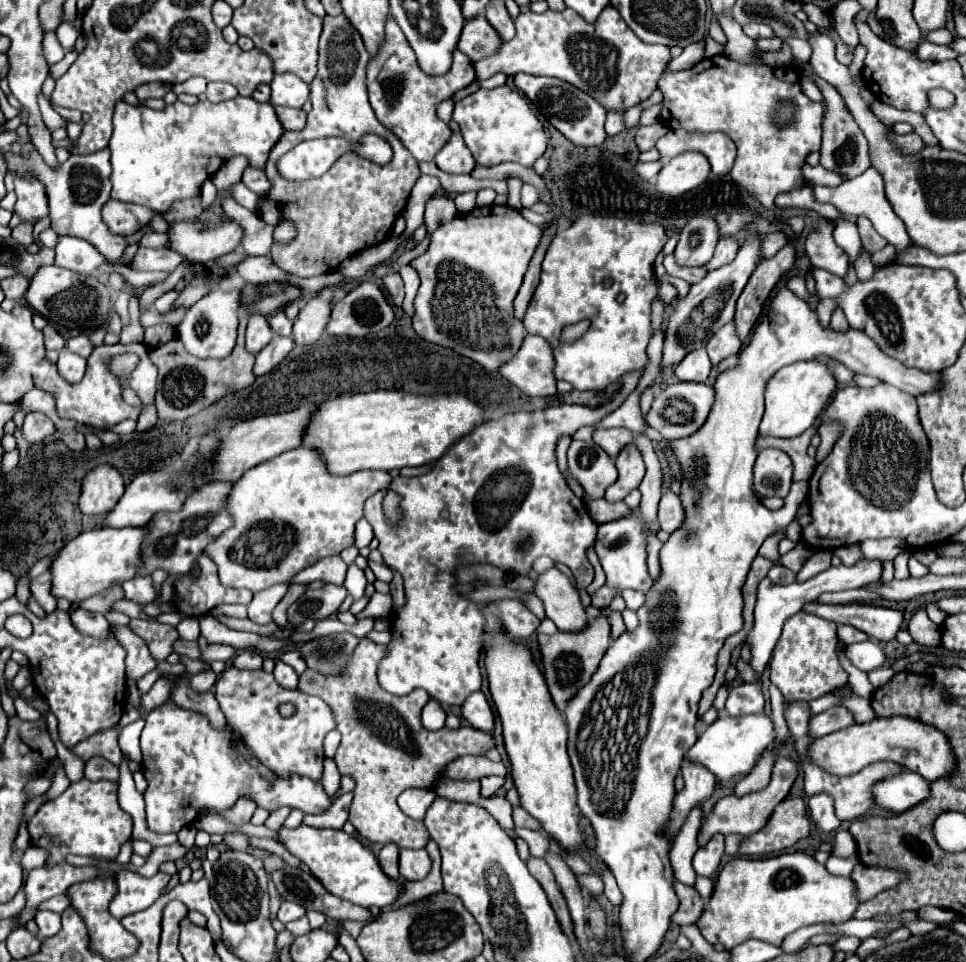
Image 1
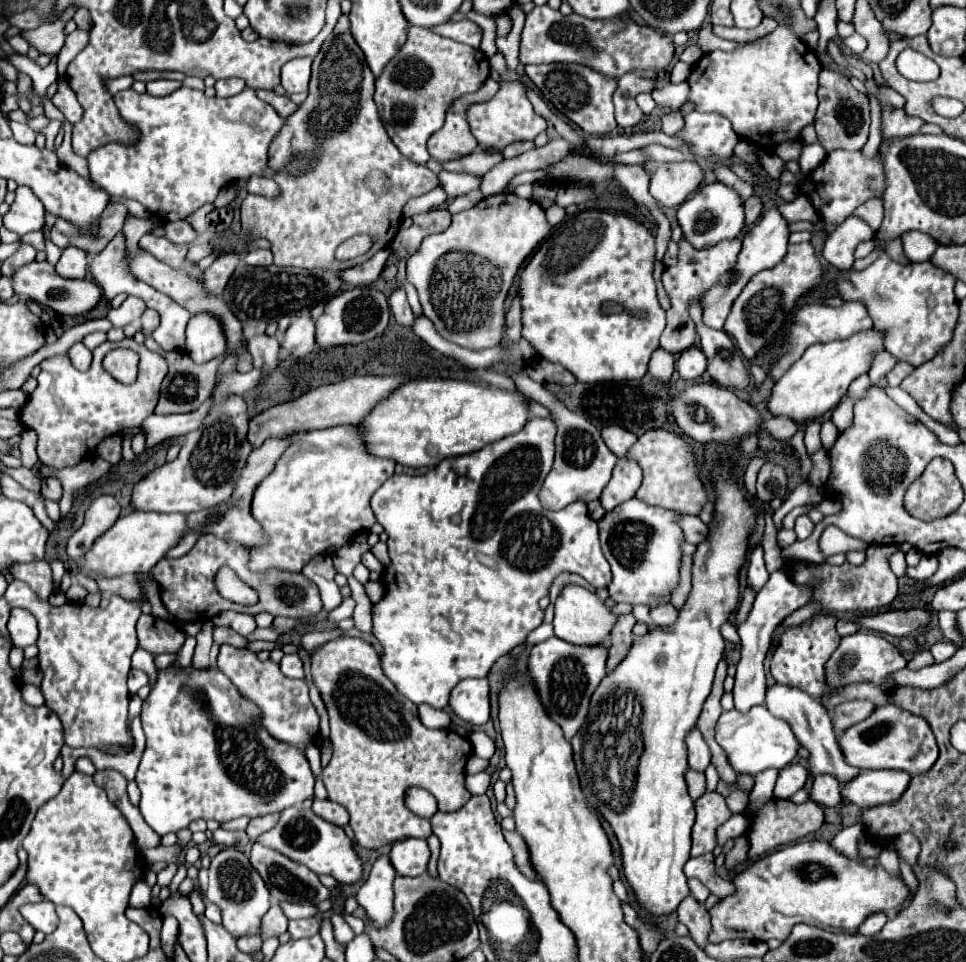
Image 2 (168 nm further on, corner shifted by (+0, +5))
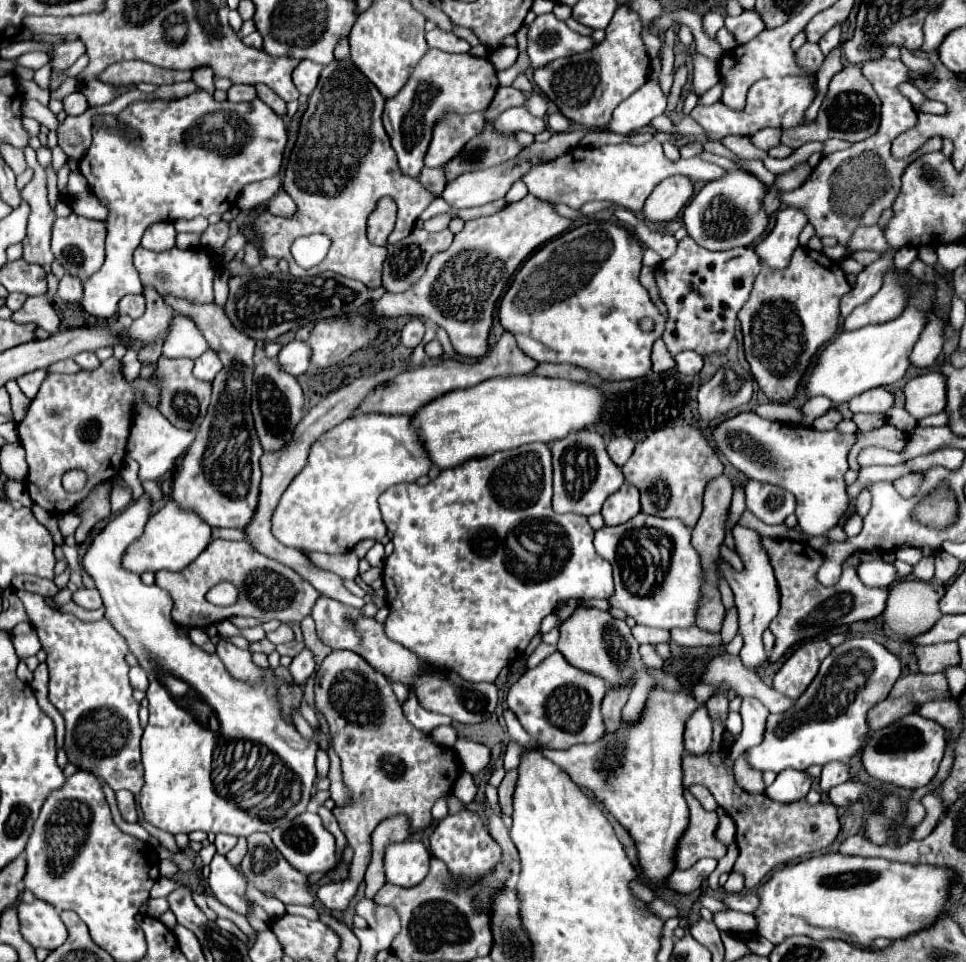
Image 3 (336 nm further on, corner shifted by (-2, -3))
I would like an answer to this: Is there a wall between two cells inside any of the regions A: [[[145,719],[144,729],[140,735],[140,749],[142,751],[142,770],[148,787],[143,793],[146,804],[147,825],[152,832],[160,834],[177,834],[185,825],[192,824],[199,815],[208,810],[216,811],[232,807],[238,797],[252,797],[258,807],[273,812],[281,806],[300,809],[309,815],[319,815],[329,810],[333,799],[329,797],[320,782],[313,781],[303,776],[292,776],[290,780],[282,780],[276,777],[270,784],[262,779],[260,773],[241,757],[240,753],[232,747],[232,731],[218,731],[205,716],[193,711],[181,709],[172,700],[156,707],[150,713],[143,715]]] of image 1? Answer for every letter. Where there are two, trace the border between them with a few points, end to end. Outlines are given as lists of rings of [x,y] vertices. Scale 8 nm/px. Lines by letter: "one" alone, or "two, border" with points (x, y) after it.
A: one

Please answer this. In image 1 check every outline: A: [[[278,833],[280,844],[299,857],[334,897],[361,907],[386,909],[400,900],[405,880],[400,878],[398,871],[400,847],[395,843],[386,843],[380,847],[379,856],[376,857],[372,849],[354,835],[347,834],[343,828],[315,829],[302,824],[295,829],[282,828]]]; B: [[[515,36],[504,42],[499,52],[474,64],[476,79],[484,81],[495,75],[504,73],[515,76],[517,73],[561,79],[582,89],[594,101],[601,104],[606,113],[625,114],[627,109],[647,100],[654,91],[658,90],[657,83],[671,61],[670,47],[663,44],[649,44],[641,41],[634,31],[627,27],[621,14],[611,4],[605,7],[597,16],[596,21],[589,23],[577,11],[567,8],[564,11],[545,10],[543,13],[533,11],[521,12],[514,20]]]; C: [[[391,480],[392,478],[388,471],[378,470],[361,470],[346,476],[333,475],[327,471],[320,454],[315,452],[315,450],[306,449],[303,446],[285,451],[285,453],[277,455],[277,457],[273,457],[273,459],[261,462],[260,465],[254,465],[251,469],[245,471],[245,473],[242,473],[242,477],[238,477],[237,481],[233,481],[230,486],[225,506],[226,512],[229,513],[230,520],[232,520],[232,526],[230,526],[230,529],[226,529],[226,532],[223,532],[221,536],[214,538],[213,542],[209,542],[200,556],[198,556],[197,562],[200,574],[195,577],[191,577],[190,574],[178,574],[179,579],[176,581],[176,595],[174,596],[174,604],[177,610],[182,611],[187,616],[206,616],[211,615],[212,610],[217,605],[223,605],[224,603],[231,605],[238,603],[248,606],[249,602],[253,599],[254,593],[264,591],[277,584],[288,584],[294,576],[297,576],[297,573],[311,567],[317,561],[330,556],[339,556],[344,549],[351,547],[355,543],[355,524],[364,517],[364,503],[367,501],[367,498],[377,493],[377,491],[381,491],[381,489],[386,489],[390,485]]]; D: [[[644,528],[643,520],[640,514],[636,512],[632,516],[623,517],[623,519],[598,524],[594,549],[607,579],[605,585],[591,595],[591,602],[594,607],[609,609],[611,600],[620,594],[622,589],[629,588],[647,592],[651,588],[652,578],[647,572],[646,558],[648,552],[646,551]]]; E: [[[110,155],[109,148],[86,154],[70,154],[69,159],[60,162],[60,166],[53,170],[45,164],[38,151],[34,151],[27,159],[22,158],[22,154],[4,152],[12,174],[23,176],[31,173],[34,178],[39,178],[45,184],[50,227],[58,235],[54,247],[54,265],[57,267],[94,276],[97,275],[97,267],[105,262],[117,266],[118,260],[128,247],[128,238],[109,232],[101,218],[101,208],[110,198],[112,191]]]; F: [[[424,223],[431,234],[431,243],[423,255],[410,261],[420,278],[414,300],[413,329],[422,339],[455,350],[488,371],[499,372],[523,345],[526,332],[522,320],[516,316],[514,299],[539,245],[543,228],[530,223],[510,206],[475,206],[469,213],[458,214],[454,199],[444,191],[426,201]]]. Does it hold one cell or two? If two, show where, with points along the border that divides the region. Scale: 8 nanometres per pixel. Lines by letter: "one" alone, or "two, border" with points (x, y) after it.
A: two, border (377, 857), (377, 862), (387, 874), (393, 878), (399, 878)
B: one
C: two, border (202, 553), (204, 552), (215, 563), (217, 577), (225, 586), (244, 587), (253, 594)
D: one
E: two, border (58, 236), (66, 234), (84, 238), (103, 255), (106, 261)
F: two, border (458, 215), (442, 222), (431, 234)

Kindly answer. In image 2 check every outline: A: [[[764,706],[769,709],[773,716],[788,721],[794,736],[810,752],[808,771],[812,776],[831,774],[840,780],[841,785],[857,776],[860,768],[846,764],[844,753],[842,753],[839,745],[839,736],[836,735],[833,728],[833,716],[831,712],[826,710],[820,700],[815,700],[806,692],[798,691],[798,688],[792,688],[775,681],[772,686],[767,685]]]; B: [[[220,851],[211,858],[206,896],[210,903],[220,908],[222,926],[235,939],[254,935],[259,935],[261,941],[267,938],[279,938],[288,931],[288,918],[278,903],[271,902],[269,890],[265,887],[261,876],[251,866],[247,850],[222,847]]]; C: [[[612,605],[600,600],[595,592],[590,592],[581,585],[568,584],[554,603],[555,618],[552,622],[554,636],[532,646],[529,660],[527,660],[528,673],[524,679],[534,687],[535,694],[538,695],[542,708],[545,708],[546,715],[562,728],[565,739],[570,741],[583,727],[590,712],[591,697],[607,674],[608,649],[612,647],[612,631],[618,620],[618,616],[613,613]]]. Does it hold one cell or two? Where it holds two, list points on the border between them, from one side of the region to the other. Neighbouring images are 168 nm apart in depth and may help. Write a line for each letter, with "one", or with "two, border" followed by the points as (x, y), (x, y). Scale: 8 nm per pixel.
A: one
B: two, border (271, 902), (268, 910), (261, 917), (259, 934)
C: two, border (554, 636), (575, 646), (603, 646), (607, 649)

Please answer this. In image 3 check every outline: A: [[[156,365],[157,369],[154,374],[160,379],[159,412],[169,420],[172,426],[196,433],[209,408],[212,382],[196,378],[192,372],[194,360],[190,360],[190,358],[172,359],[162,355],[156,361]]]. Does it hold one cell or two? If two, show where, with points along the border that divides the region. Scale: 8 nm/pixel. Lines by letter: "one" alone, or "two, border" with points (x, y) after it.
A: one

